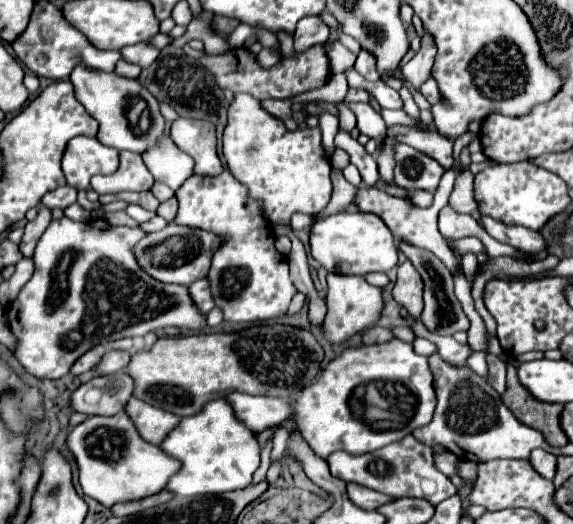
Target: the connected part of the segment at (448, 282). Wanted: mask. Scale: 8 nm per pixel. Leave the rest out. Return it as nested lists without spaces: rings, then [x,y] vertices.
[[[399,240],[399,250],[411,260],[411,264],[417,268],[417,272],[421,274],[421,278],[425,282],[425,296],[423,296],[425,298],[425,308],[423,308],[423,314],[421,314],[421,322],[427,326],[427,330],[435,332],[435,334],[443,334],[443,336],[453,336],[459,330],[463,330],[463,332],[469,330],[469,320],[463,314],[459,300],[455,298],[453,276],[447,270],[447,266],[439,258],[435,258],[433,252],[427,252],[427,250],[411,246],[411,244],[405,244],[401,240]]]

